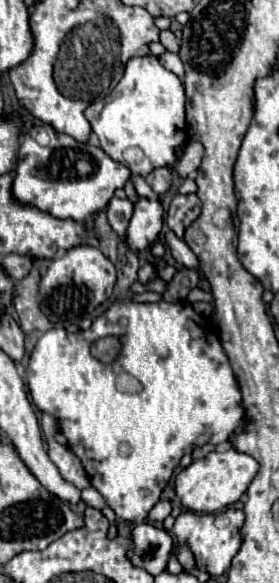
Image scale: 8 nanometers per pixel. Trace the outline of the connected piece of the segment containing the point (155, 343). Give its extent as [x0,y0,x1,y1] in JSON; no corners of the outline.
[27,301,243,523]

